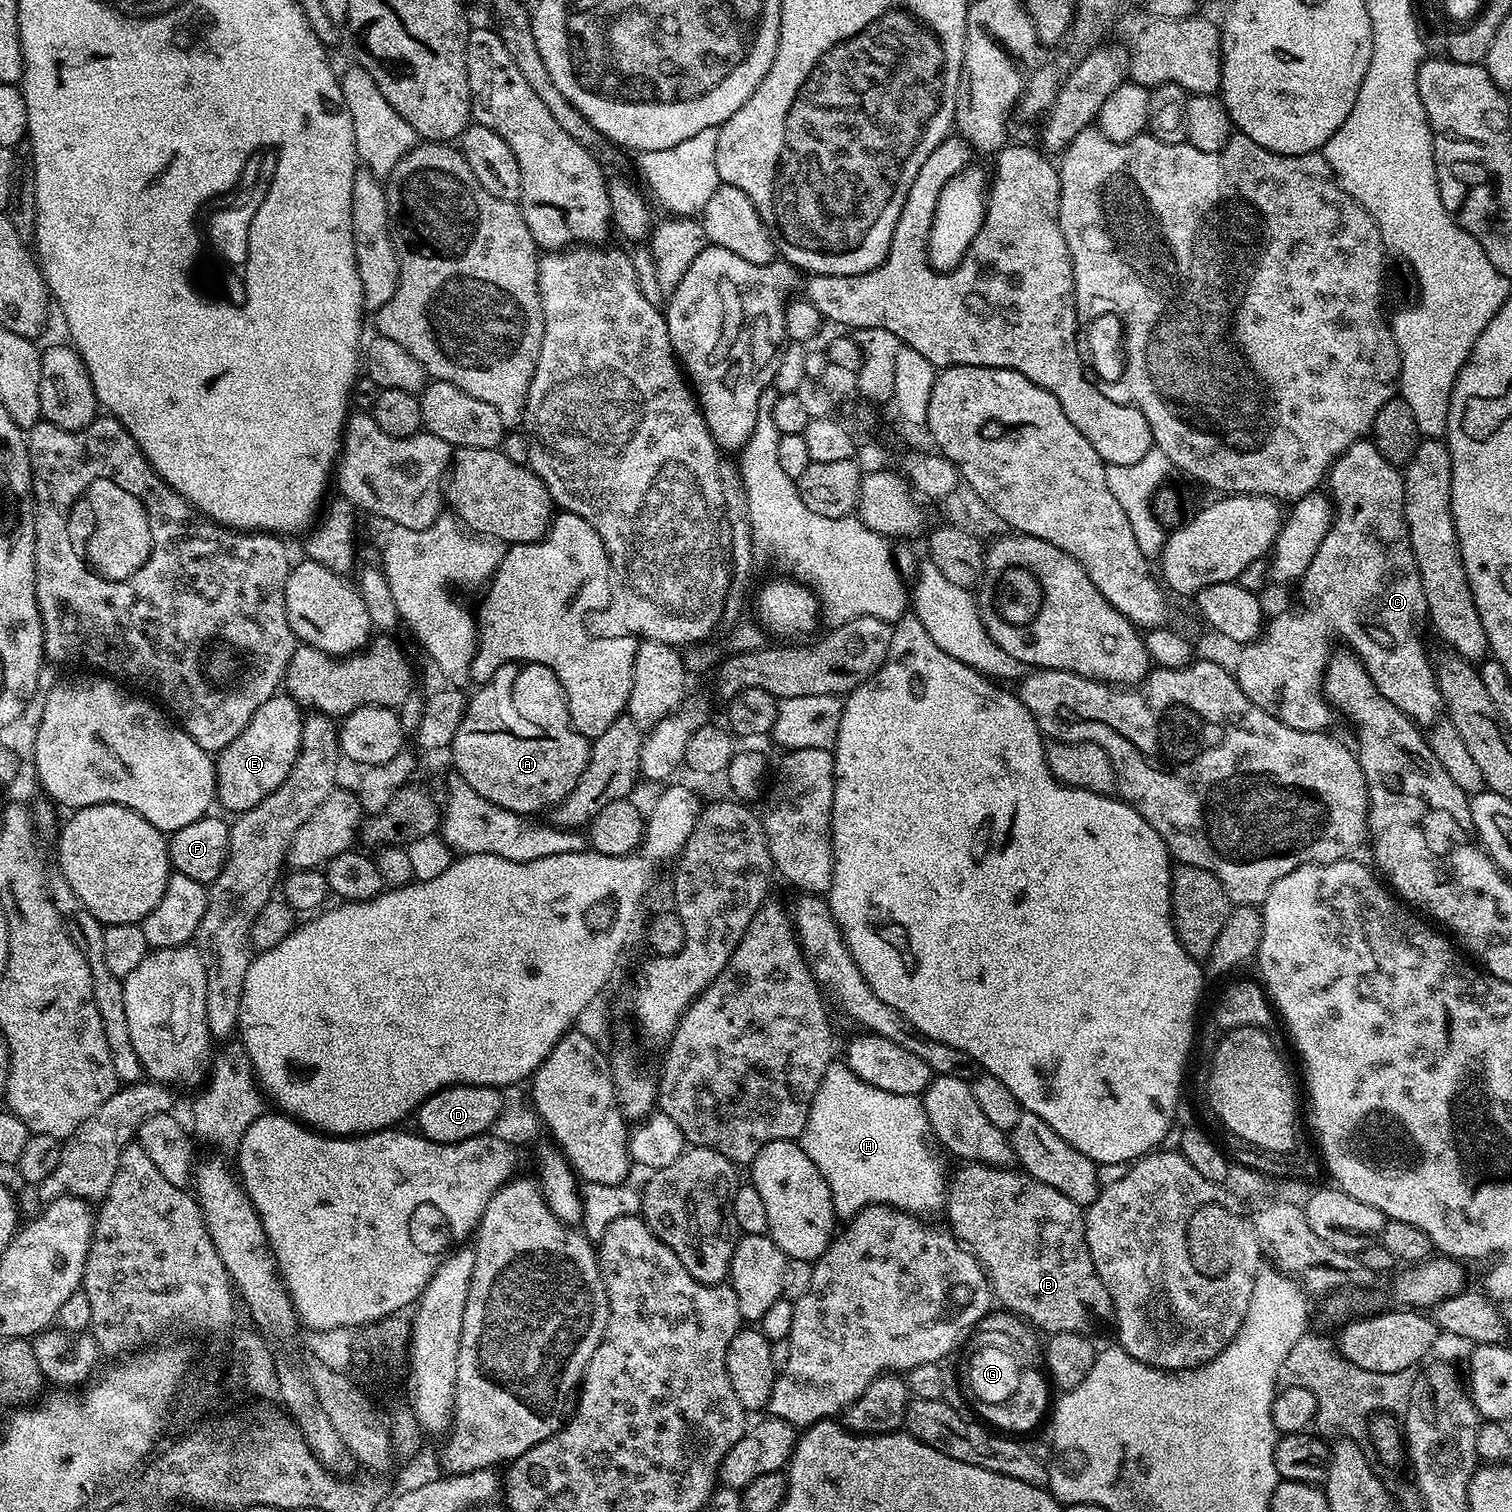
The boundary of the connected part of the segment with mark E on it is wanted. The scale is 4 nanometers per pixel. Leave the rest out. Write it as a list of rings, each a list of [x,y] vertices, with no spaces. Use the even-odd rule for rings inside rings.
[[[271,696],[250,718],[250,722],[234,742],[223,748],[215,757],[216,799],[219,807],[239,814],[258,806],[275,788],[282,786],[286,774],[296,761],[302,738],[302,709],[291,696]]]

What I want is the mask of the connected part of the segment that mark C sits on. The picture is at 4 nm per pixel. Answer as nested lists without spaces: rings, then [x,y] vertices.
[[[1371,439],[1355,440],[1342,455],[1336,458],[1331,468],[1328,469],[1326,488],[1327,484],[1329,488],[1327,491],[1334,501],[1332,529],[1326,534],[1326,538],[1322,538],[1322,546],[1318,546],[1318,554],[1314,554],[1314,562],[1310,562],[1304,579],[1299,581],[1298,589],[1300,588],[1300,596],[1304,599],[1304,605],[1301,608],[1294,609],[1293,612],[1280,612],[1272,621],[1269,619],[1262,635],[1253,640],[1252,643],[1243,645],[1239,649],[1240,657],[1236,660],[1236,668],[1234,667],[1234,675],[1238,686],[1244,691],[1246,698],[1250,698],[1250,702],[1254,702],[1254,706],[1266,710],[1271,716],[1278,718],[1286,726],[1294,726],[1294,730],[1306,730],[1307,732],[1325,731],[1329,727],[1327,724],[1331,722],[1332,716],[1334,717],[1334,709],[1324,696],[1324,668],[1328,665],[1328,657],[1330,655],[1328,624],[1340,624],[1340,636],[1344,639],[1341,641],[1347,647],[1353,649],[1356,655],[1363,660],[1370,678],[1376,683],[1378,690],[1383,696],[1390,702],[1394,702],[1394,706],[1398,706],[1398,710],[1405,712],[1409,718],[1416,721],[1417,725],[1435,725],[1442,716],[1442,701],[1440,698],[1440,687],[1436,684],[1436,670],[1433,661],[1430,656],[1428,660],[1428,652],[1424,649],[1423,642],[1420,641],[1420,620],[1421,624],[1427,621],[1428,607],[1426,606],[1426,594],[1422,590],[1422,578],[1418,574],[1418,562],[1414,558],[1414,550],[1412,549],[1410,534],[1406,526],[1406,518],[1404,517],[1404,477],[1401,469],[1397,465],[1390,463],[1386,458],[1382,458],[1382,454],[1377,450]]]

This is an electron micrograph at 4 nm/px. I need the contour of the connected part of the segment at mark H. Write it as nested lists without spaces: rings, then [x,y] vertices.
[[[833,1062],[826,1070],[826,1074],[814,1094],[808,1121],[804,1127],[804,1133],[798,1138],[798,1143],[802,1150],[806,1150],[806,1158],[810,1158],[810,1162],[814,1162],[814,1166],[818,1166],[818,1174],[822,1174],[822,1178],[826,1178],[826,1186],[830,1186],[830,1190],[832,1191],[834,1210],[841,1221],[847,1222],[851,1220],[863,1208],[868,1208],[872,1204],[890,1204],[892,1207],[900,1209],[901,1212],[910,1212],[912,1215],[921,1218],[931,1217],[928,1216],[931,1212],[943,1213],[945,1211],[946,1172],[944,1176],[944,1168],[940,1165],[939,1158],[936,1157],[937,1149],[930,1139],[928,1119],[926,1118],[926,1110],[924,1109],[924,1102],[921,1097],[907,1096],[906,1094],[890,1094],[890,1090],[878,1090],[878,1086],[862,1082],[862,1078],[858,1078],[858,1074],[854,1074],[854,1070],[850,1070],[847,1063]]]

